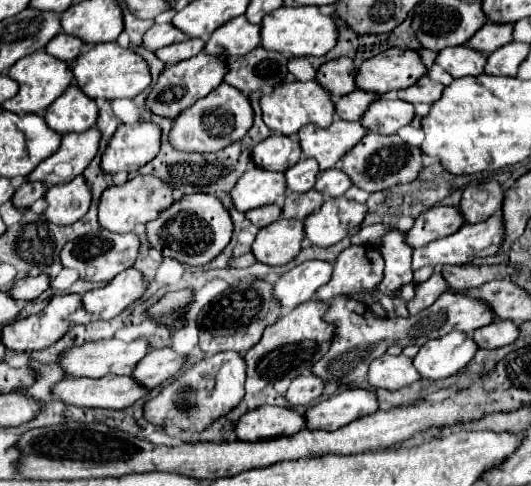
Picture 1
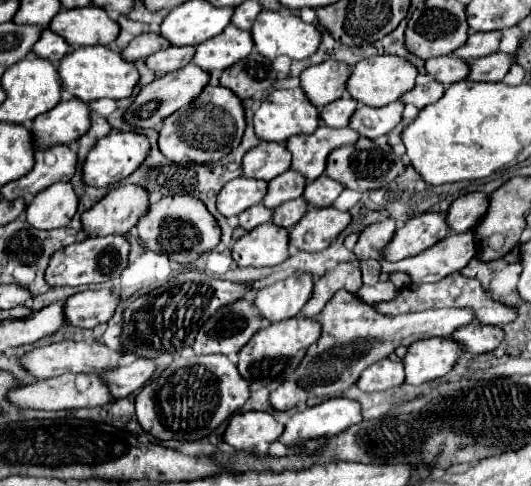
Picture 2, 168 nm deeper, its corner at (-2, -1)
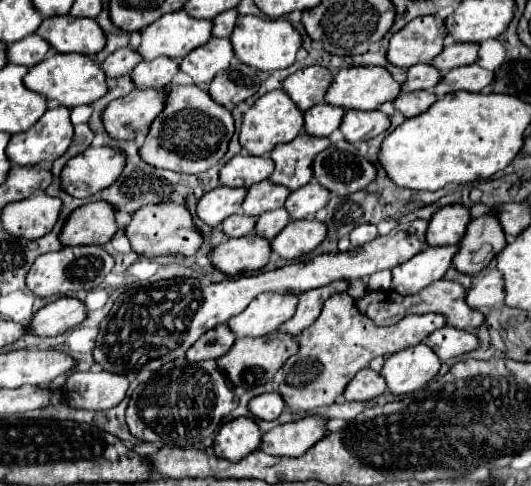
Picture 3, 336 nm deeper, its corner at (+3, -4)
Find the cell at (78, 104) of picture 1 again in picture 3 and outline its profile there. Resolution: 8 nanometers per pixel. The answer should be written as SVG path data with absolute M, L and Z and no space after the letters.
M56 107L46 111L32 131L12 135L6 155L14 165L46 165L56 161L68 149L72 137L70 111L66 107Z

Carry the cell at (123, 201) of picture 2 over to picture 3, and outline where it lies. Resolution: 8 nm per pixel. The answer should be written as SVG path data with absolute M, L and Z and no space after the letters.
M94 201L74 209L58 237L64 247L104 245L116 231L118 225L114 221L112 207L108 207L104 201Z

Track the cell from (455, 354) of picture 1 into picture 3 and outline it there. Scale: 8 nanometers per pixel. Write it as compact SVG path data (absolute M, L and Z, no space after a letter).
M420 343L390 355L380 375L386 379L388 391L392 395L406 395L424 387L432 377L436 377L438 369L440 361L436 359L434 351Z

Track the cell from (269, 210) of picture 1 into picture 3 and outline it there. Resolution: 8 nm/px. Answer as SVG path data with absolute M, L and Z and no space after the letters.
M236 213L236 215L230 215L228 219L224 219L222 231L224 231L226 237L244 237L244 235L254 231L254 225L256 225L254 217Z

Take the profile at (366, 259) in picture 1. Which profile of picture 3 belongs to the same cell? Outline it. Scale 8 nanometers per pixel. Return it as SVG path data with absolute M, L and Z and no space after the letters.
M336 281L336 283L330 283L330 285L324 285L324 287L318 287L318 289L310 289L306 293L300 293L300 299L298 299L298 307L296 307L294 317L288 319L288 321L284 321L280 325L280 331L288 333L292 337L298 337L320 315L320 309L322 309L324 301L328 297L332 297L334 293L342 293L346 289L348 289L348 281Z

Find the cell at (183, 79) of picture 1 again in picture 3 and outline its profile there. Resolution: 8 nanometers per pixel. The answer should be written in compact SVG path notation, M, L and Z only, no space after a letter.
M136 91L110 101L102 113L102 123L112 139L142 139L152 119L164 109L164 91Z

